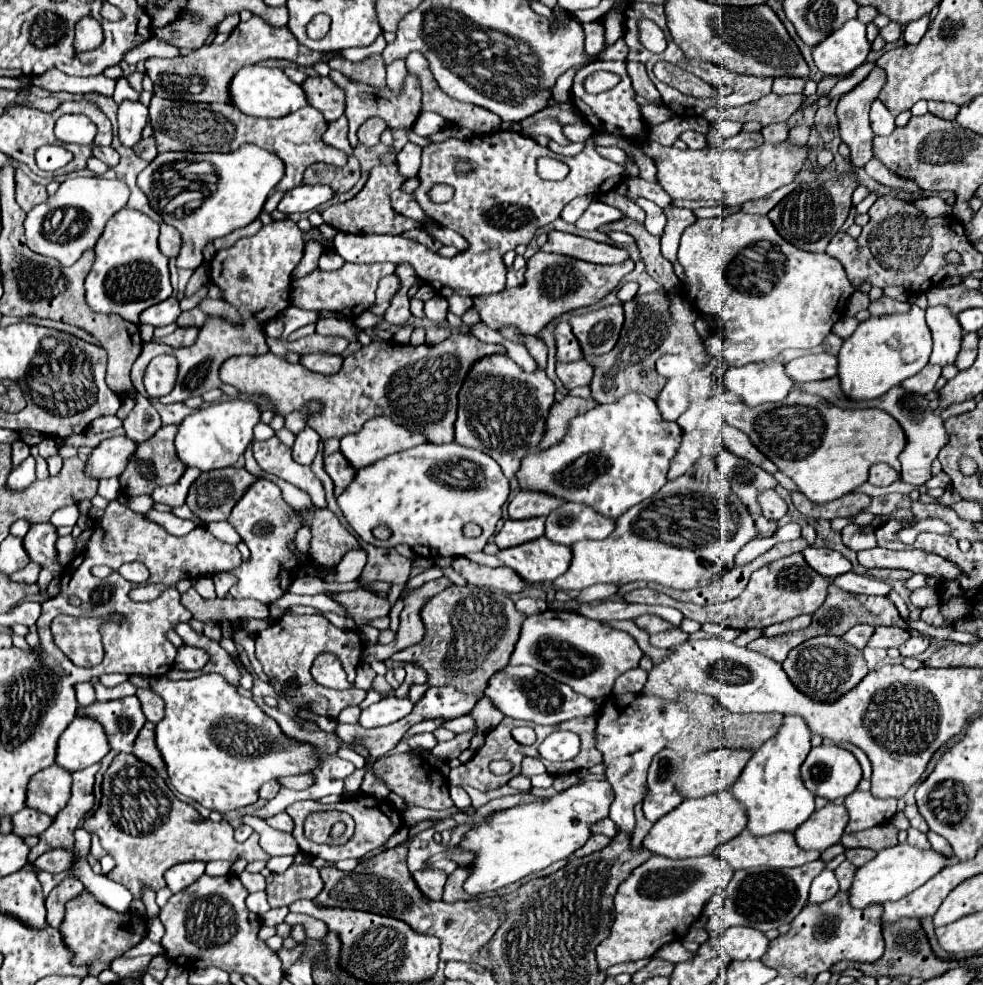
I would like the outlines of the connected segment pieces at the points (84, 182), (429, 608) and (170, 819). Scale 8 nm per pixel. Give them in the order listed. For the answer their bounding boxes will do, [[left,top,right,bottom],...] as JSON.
[[25,177,129,265],[391,585,527,691],[83,753,269,899]]

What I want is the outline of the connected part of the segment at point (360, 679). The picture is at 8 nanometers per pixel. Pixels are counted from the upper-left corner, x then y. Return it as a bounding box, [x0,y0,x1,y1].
[355,663,375,691]

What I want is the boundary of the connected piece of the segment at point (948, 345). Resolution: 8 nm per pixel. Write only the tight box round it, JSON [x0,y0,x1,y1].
[927,305,963,365]

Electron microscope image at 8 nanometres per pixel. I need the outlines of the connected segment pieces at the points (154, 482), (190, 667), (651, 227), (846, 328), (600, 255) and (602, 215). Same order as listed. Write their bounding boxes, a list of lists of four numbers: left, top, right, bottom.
[[119,425,185,497],[175,645,209,671],[637,199,667,237],[833,315,859,339],[541,231,629,265],[577,201,623,229]]

